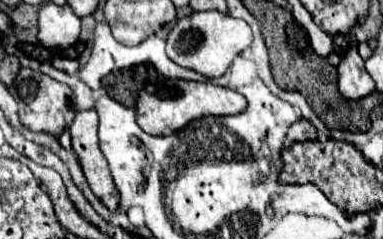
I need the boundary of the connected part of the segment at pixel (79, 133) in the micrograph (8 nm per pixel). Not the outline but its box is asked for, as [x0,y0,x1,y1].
[69,110,119,210]

